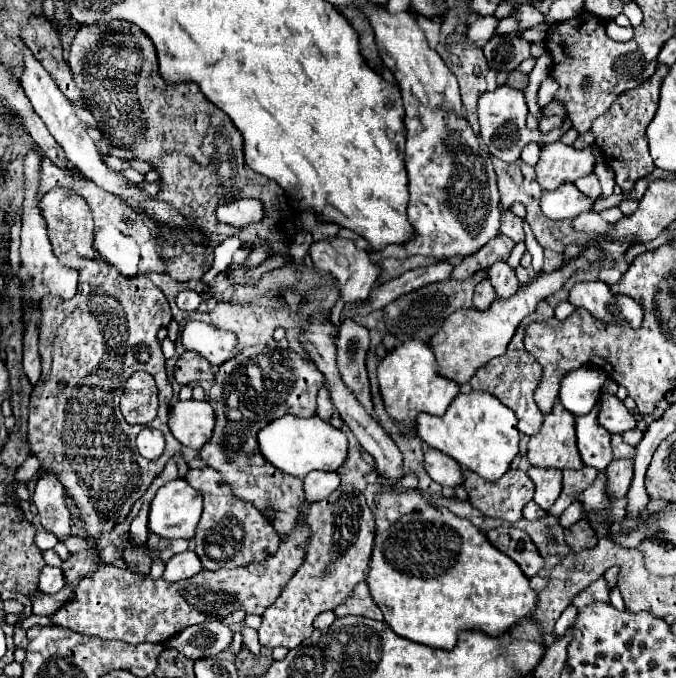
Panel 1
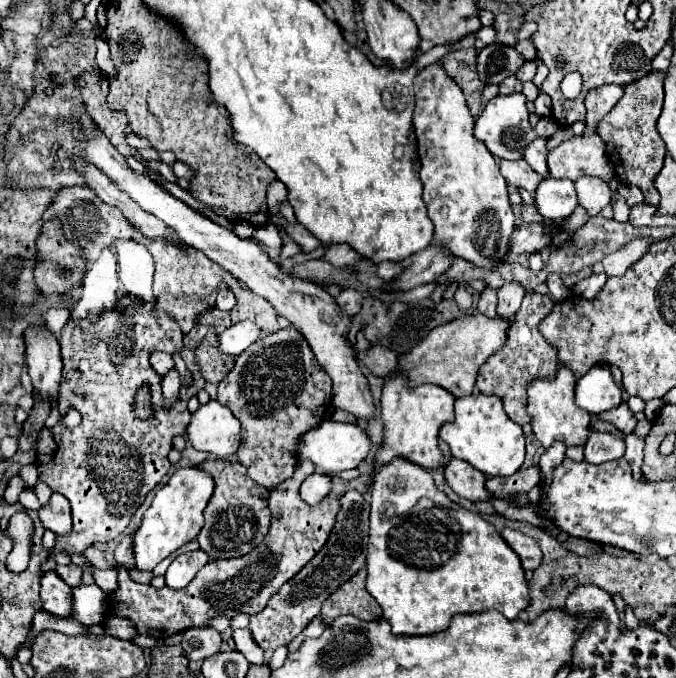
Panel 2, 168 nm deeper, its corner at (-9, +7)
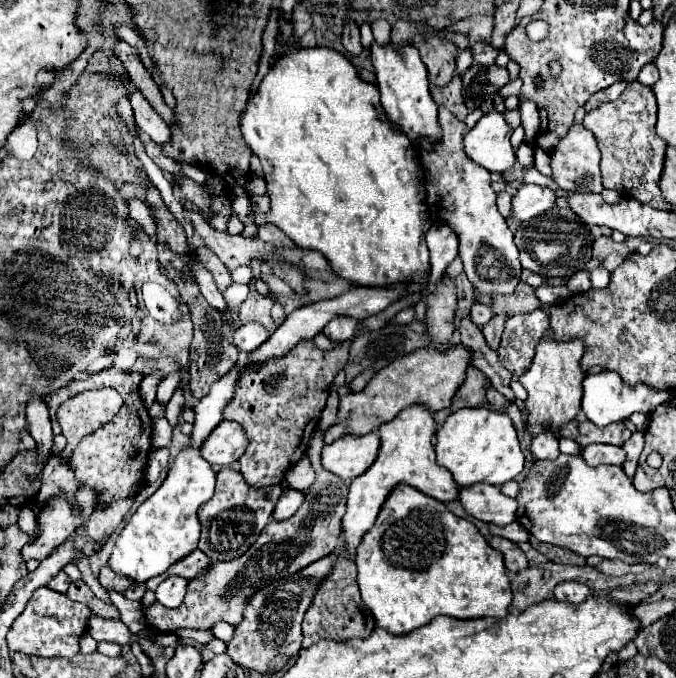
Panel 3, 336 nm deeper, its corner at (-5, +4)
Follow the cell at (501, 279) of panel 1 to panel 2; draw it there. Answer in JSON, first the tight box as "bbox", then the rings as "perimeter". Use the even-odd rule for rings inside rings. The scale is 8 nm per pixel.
{"bbox":[498,283,524,319],"perimeter":[[[506,283],[498,289],[498,317],[502,319],[512,319],[516,311],[520,309],[520,303],[524,299],[524,289],[518,283]]]}

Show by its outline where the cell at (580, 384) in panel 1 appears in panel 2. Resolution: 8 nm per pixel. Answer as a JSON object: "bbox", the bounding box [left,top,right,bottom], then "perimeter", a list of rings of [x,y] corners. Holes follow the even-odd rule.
{"bbox":[576,365,624,413],"perimeter":[[[596,365],[580,377],[576,385],[576,403],[588,413],[602,413],[618,407],[624,401],[624,391],[614,383],[608,365]]]}

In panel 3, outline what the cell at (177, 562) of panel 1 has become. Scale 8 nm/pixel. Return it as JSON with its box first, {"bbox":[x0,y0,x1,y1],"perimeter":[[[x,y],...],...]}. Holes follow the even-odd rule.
{"bbox":[156,576,186,608],"perimeter":[[[168,576],[158,588],[156,588],[156,600],[160,604],[164,604],[166,608],[178,608],[180,602],[184,600],[186,594],[186,578],[176,578],[176,576]]]}

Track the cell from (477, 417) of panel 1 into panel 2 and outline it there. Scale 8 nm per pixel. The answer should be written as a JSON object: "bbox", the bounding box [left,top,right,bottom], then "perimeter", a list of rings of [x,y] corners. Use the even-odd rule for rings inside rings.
{"bbox":[440,393,524,477],"perimeter":[[[482,393],[468,395],[464,399],[456,399],[454,411],[456,419],[452,423],[444,423],[440,429],[440,437],[450,445],[452,457],[470,463],[488,477],[508,477],[522,467],[524,433],[520,425],[512,423],[508,415],[504,415],[500,399]]]}

